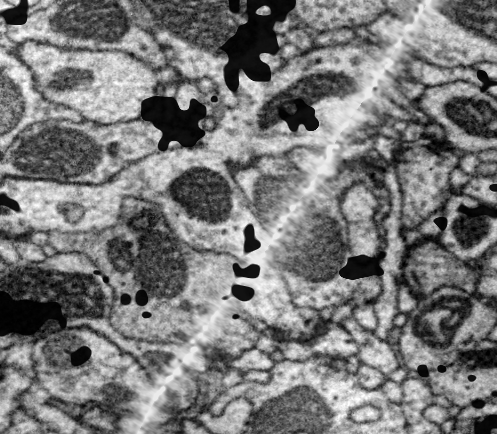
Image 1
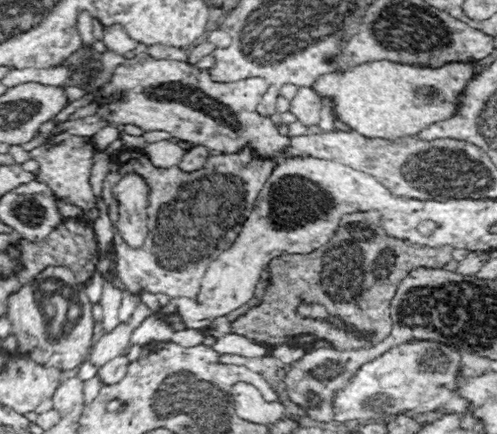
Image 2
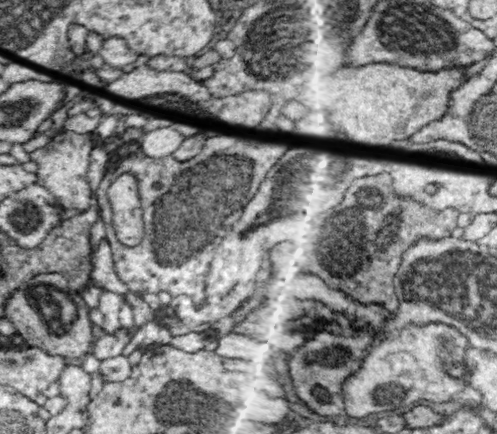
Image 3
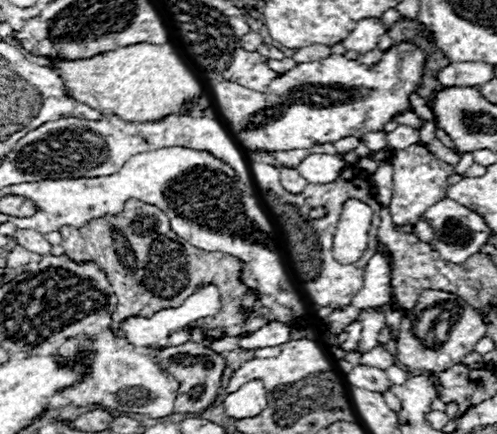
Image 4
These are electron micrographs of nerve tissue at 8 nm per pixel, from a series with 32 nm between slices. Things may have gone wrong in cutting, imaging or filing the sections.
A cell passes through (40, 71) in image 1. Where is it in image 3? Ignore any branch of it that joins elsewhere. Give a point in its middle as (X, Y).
(373, 107)

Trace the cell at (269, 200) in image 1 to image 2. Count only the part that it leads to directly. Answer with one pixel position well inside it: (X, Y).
(188, 220)

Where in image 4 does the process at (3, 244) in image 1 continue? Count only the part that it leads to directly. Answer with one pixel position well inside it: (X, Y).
(18, 256)

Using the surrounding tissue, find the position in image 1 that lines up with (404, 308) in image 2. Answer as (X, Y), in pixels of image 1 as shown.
(94, 298)

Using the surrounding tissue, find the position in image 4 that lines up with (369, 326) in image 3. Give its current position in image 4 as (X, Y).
(144, 338)

